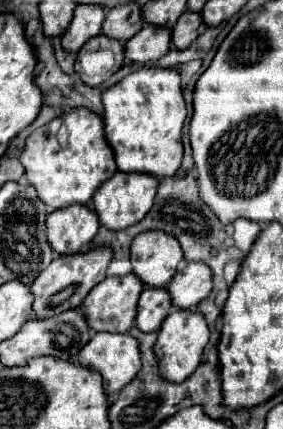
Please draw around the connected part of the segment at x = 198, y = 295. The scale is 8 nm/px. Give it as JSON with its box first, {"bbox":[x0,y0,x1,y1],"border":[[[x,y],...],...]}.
{"bbox":[166,262,212,310],"border":[[[190,262],[184,270],[174,274],[166,288],[178,308],[192,310],[212,292],[212,284],[212,270],[202,266],[202,262]]]}

